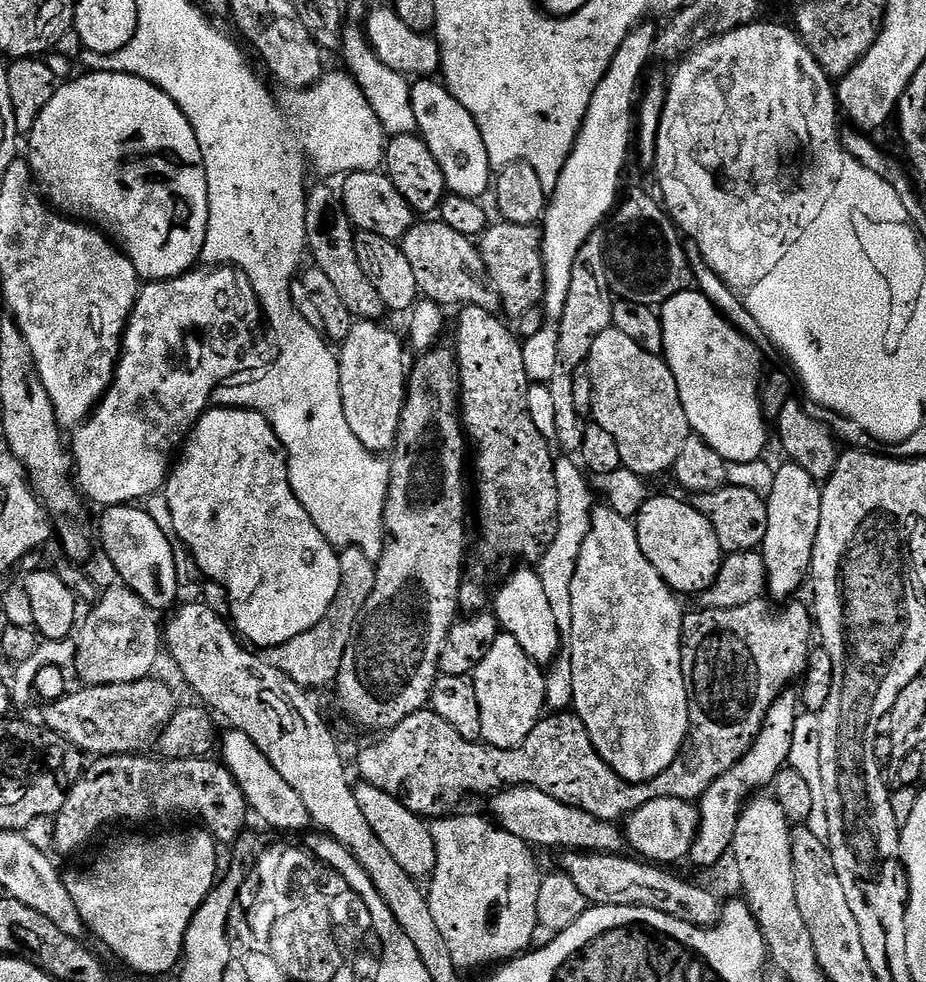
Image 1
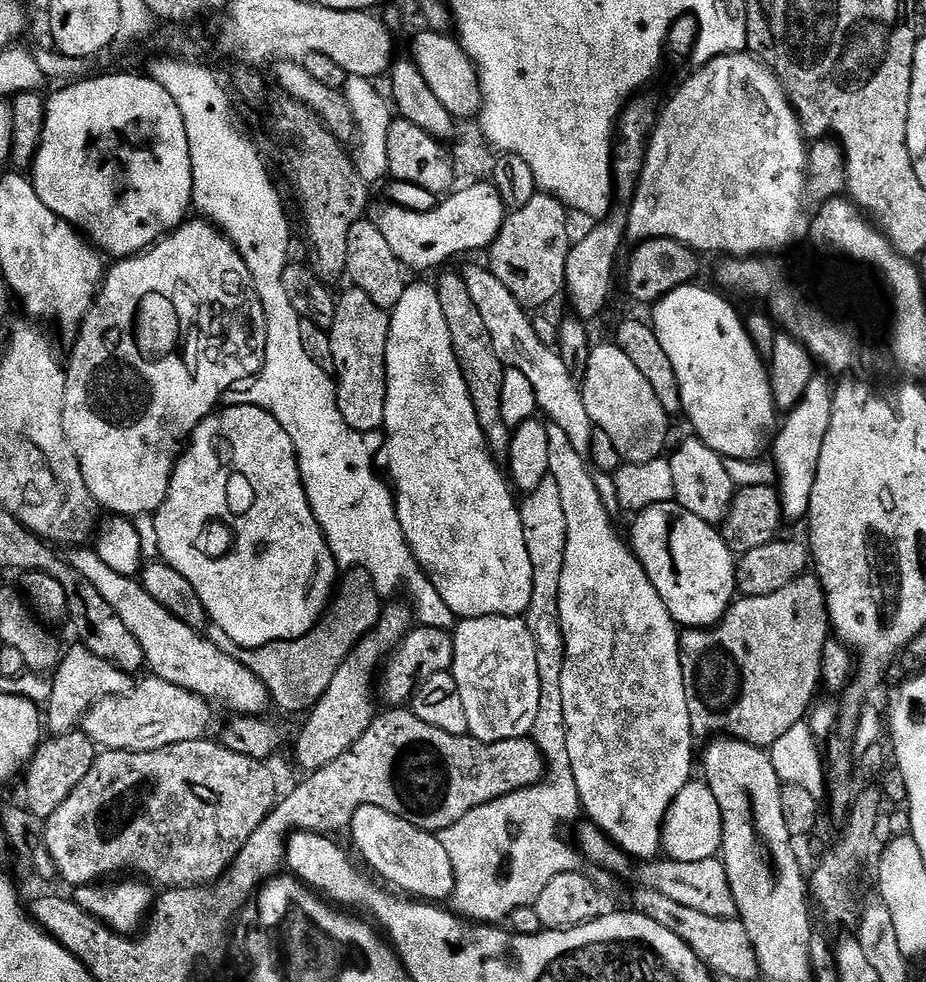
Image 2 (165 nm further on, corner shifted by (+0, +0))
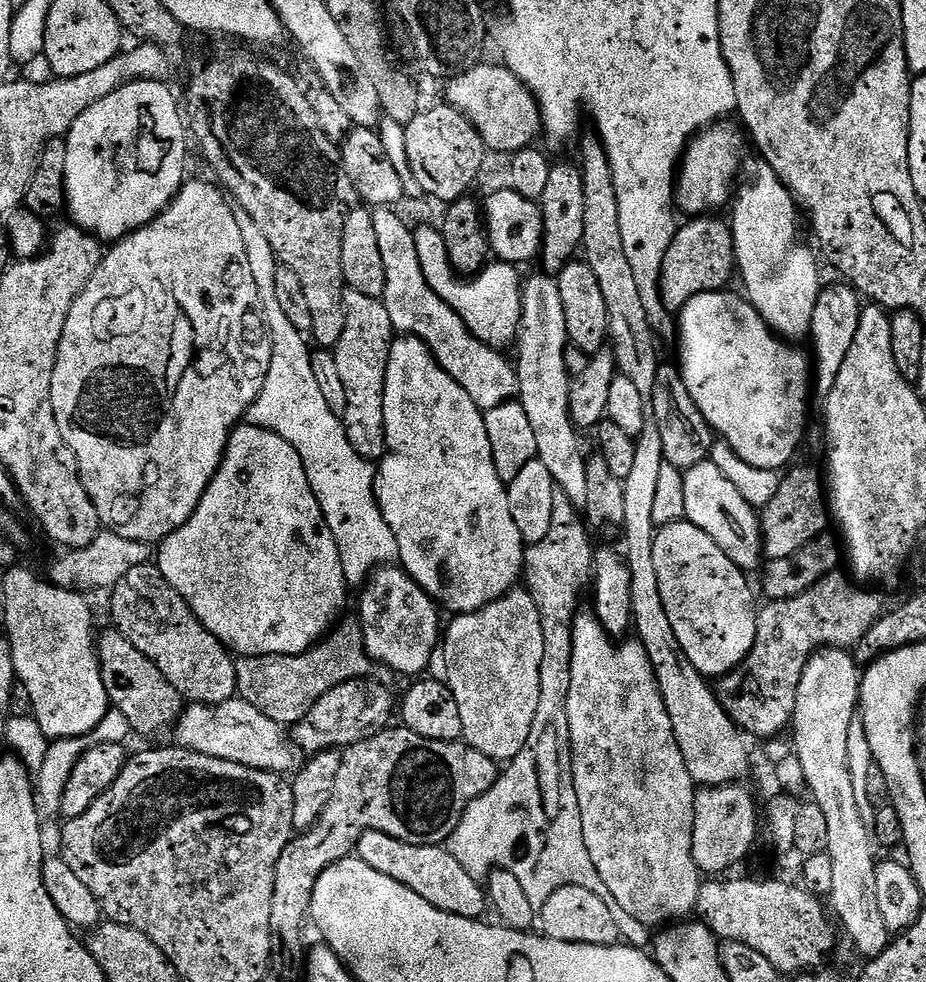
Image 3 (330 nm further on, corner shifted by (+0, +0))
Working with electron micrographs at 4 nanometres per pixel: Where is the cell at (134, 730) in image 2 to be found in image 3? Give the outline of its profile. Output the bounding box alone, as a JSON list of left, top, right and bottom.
[174,698,297,774]

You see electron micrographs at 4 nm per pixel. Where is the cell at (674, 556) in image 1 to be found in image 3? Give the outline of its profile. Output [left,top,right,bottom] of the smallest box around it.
[654,519,758,678]

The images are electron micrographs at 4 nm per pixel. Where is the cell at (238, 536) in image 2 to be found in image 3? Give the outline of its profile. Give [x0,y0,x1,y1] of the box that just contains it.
[154,422,346,656]

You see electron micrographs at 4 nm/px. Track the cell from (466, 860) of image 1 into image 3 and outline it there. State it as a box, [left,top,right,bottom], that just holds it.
[446,490,654,949]

